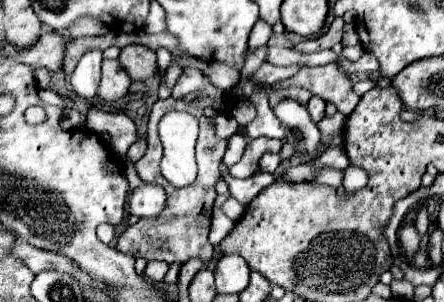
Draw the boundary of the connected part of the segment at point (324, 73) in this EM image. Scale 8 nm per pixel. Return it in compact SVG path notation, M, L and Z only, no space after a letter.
M339 64L301 68L293 78L275 82L273 90L291 88L291 86L305 88L311 94L323 98L325 102L335 104L337 110L345 116L349 116L355 110L357 102L361 100L361 96L353 92L351 78L345 72L341 72Z

